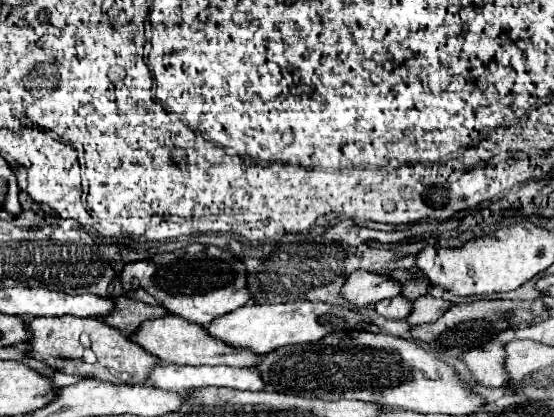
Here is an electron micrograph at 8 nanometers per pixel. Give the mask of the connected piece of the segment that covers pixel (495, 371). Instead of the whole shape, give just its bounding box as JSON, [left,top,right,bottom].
[462,343,508,387]

